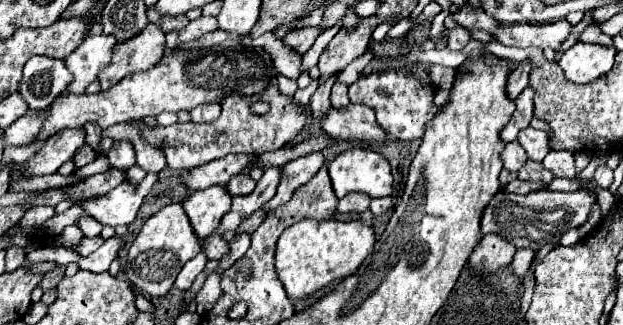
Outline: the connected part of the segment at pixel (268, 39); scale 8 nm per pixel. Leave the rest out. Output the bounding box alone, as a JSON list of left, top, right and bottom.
[241,32,303,80]

